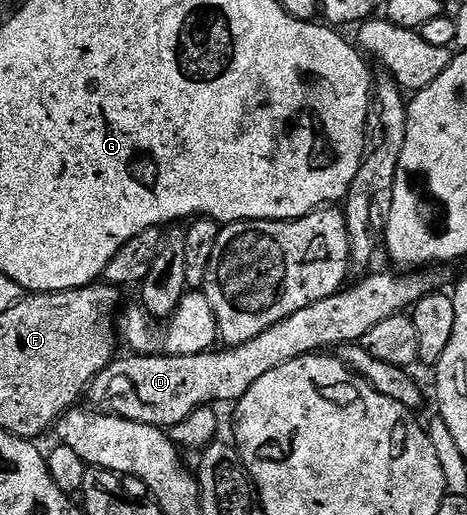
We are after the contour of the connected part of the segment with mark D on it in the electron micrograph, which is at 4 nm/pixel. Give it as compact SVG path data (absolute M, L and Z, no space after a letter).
M407 270L402 273L404 276L394 276L391 272L372 271L358 281L360 284L355 284L352 288L344 287L334 292L329 298L321 298L321 302L313 302L305 306L305 310L297 310L297 314L289 314L289 318L269 326L269 330L257 334L257 338L236 348L224 347L222 349L224 352L212 350L196 356L127 354L124 360L115 358L103 372L97 374L87 388L86 399L91 399L92 409L102 410L108 416L120 416L129 422L141 422L164 430L176 428L200 406L214 405L216 403L214 400L239 401L249 390L249 386L257 382L257 378L269 374L269 370L277 370L277 366L285 366L285 362L293 362L299 356L319 354L324 350L334 349L336 346L362 341L363 336L369 334L373 326L377 326L377 322L385 322L385 318L406 313L421 297L436 291L440 284L439 276L435 272L438 271Z

